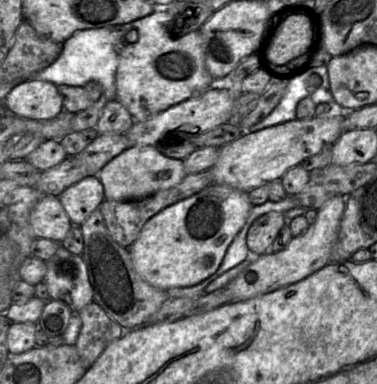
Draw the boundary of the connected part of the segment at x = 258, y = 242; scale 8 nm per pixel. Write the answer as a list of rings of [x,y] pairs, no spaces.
[[[269,212],[256,219],[246,236],[246,243],[251,256],[265,254],[287,222],[289,221],[281,212]]]

